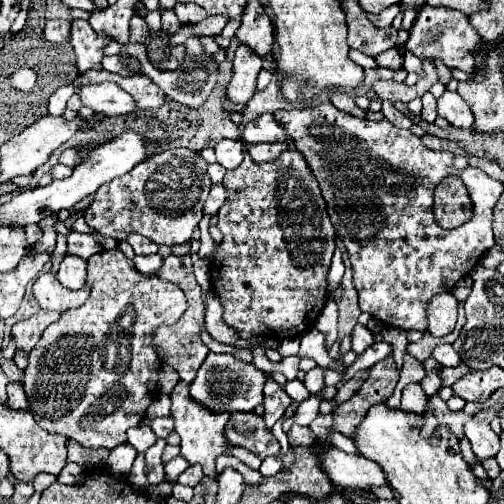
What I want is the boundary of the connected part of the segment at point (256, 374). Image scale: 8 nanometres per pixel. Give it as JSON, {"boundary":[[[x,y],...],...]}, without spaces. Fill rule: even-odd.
{"boundary":[[[208,353],[206,361],[198,369],[196,379],[190,383],[190,397],[202,407],[218,413],[234,413],[234,411],[254,411],[262,403],[262,387],[264,373],[256,369],[252,363],[246,363],[230,353]]]}

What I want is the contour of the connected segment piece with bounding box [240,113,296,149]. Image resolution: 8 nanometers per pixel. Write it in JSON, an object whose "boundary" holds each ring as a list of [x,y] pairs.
{"boundary":[[[264,113],[264,115],[256,117],[254,121],[250,121],[244,127],[240,139],[244,143],[274,143],[278,139],[278,141],[286,141],[290,149],[296,149],[294,143],[286,137],[284,129],[278,125],[278,121],[270,113]]]}

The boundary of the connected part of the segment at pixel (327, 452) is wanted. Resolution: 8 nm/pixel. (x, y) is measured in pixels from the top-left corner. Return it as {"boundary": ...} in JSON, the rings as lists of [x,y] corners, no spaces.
{"boundary":[[[328,447],[320,453],[320,461],[334,485],[362,491],[386,485],[382,467],[366,457],[348,455],[336,447]]]}

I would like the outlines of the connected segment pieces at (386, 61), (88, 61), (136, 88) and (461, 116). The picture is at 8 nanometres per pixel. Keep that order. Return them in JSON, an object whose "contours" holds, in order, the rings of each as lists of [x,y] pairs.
{"contours":[[[[392,47],[390,51],[384,51],[384,53],[380,53],[378,57],[376,57],[376,63],[380,65],[380,67],[386,67],[386,69],[392,69],[392,71],[398,71],[398,69],[402,69],[402,53],[396,49],[396,47]]],[[[76,21],[72,27],[72,47],[76,51],[76,61],[80,73],[88,69],[102,69],[102,57],[104,57],[104,45],[110,43],[108,37],[94,33],[94,29],[88,25],[88,21]]],[[[116,75],[116,83],[136,99],[136,105],[140,109],[158,109],[162,103],[168,101],[168,97],[160,91],[160,87],[154,85],[144,75],[136,75],[136,77]]],[[[444,91],[444,95],[438,99],[438,115],[454,127],[472,129],[472,111],[458,93]]]]}

